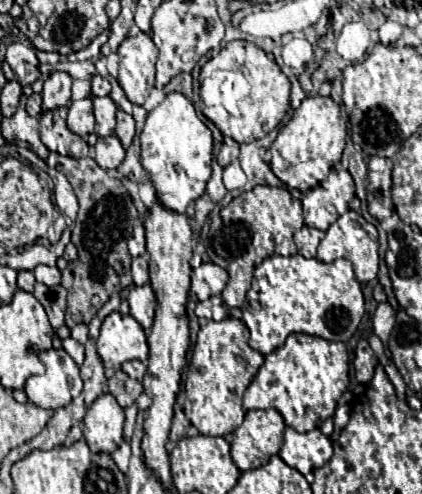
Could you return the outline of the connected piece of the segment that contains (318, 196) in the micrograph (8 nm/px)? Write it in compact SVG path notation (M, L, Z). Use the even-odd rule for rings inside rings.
M347 170L329 172L317 188L309 190L301 201L305 224L311 228L327 230L355 198L355 184Z

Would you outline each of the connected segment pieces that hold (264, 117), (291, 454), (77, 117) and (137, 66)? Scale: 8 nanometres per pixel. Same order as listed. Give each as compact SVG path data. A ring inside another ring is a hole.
M227 42L217 56L205 62L199 74L203 114L235 142L253 142L269 134L290 108L291 83L277 62L251 42Z
M287 428L279 456L291 468L297 468L301 474L309 474L311 470L321 468L333 456L333 446L319 428L303 434Z
M91 98L83 100L71 100L69 112L67 112L67 128L87 140L87 136L95 128L95 116L93 116L93 104Z
M149 34L127 36L119 50L119 84L133 104L143 104L155 84L157 48Z

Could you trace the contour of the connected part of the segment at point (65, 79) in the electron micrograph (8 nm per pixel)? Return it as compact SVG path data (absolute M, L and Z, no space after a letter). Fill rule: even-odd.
M53 72L51 76L45 78L43 82L43 112L67 106L71 100L71 82L73 78L67 72Z

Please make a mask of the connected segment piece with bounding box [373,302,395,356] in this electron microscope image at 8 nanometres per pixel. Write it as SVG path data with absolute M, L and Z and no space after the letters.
M381 302L381 304L377 306L375 316L373 316L373 330L375 330L375 334L381 338L387 356L391 356L391 354L389 354L389 348L387 348L387 340L389 340L389 334L391 334L391 330L393 330L393 324L395 324L395 310L391 308L389 302Z

